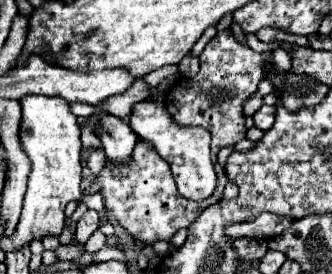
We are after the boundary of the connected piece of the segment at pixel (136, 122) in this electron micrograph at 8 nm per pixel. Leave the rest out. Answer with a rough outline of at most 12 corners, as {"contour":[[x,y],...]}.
{"contour":[[162,102],[132,108],[130,128],[172,164],[184,198],[214,192],[206,128],[176,124]]}

